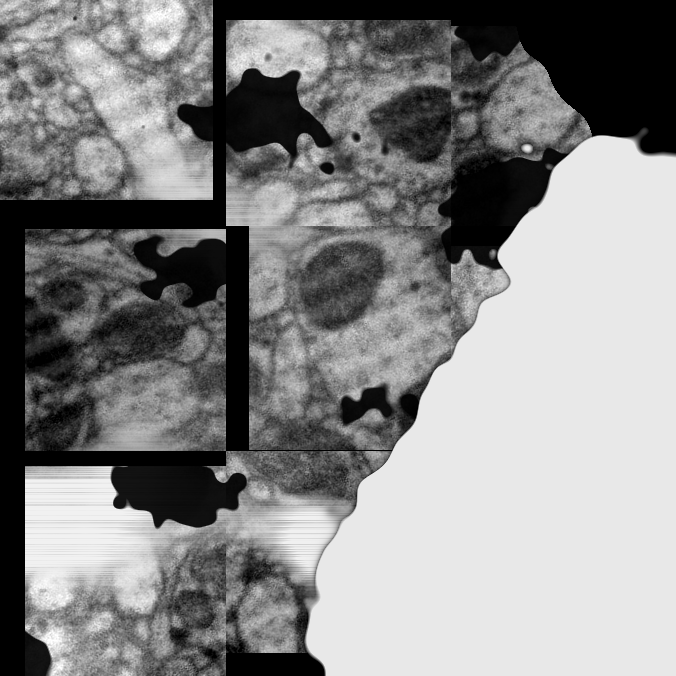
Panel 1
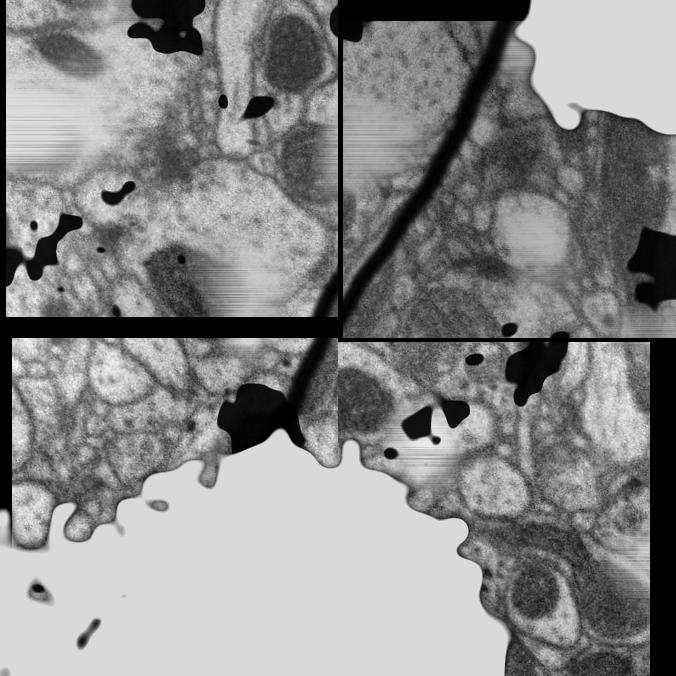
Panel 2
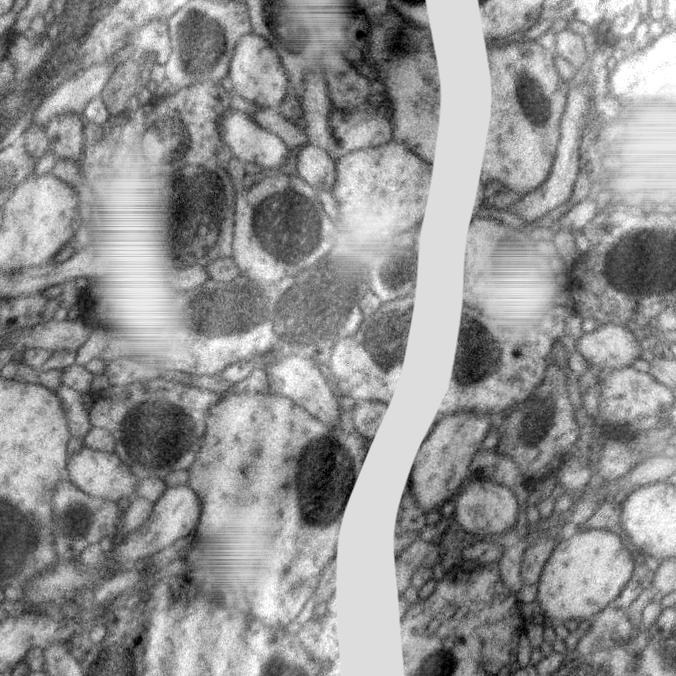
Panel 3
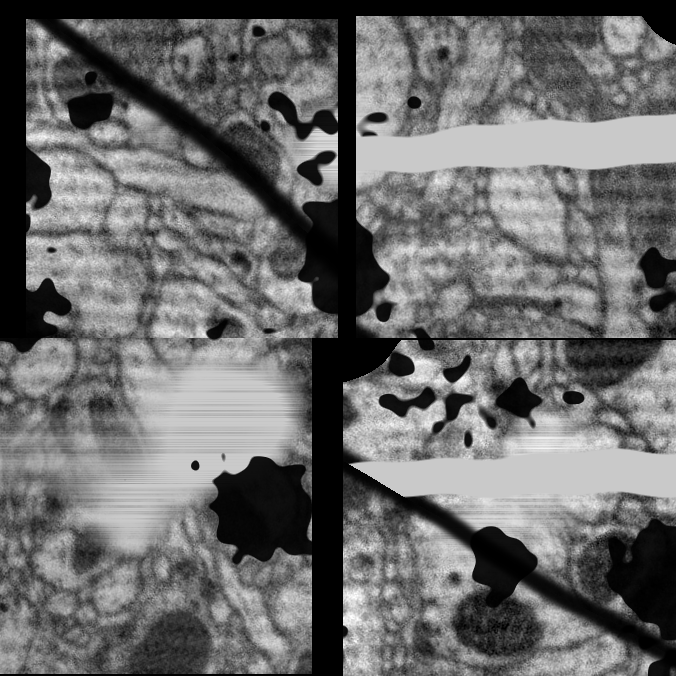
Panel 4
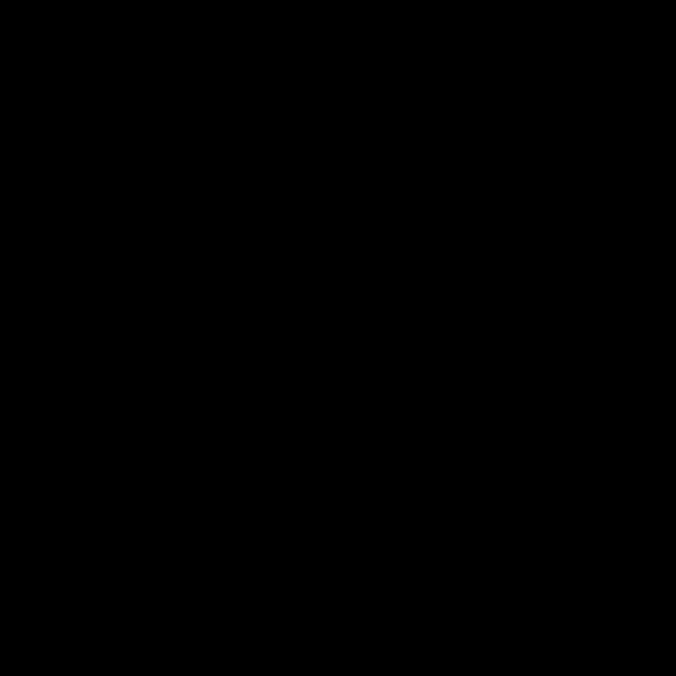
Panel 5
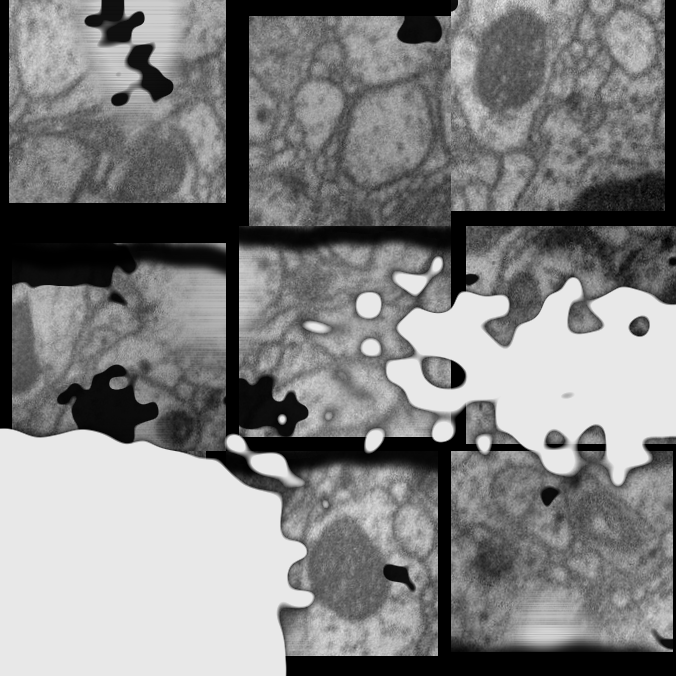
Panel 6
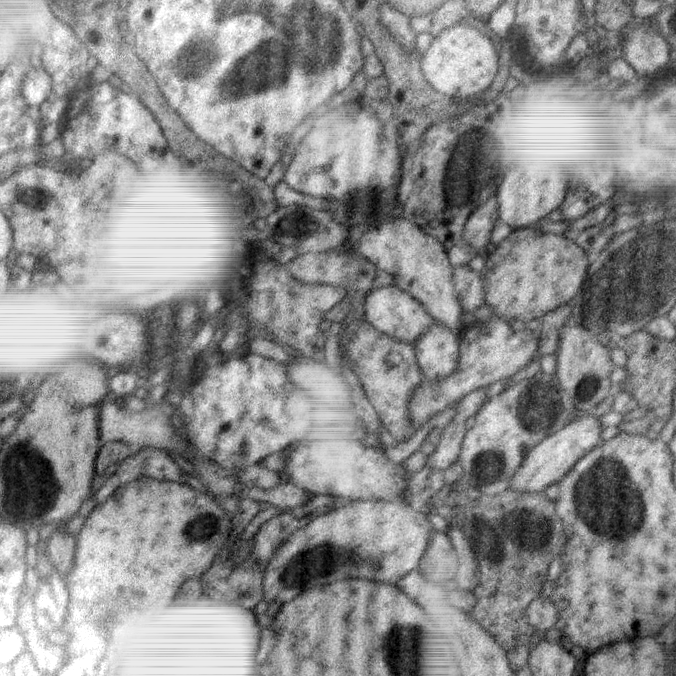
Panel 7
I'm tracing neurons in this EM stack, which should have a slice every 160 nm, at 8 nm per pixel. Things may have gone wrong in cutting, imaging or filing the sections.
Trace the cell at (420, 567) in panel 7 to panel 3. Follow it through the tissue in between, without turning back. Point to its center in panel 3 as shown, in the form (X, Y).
(371, 418)

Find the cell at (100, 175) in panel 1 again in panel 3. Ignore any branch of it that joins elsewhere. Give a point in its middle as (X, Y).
(611, 347)

